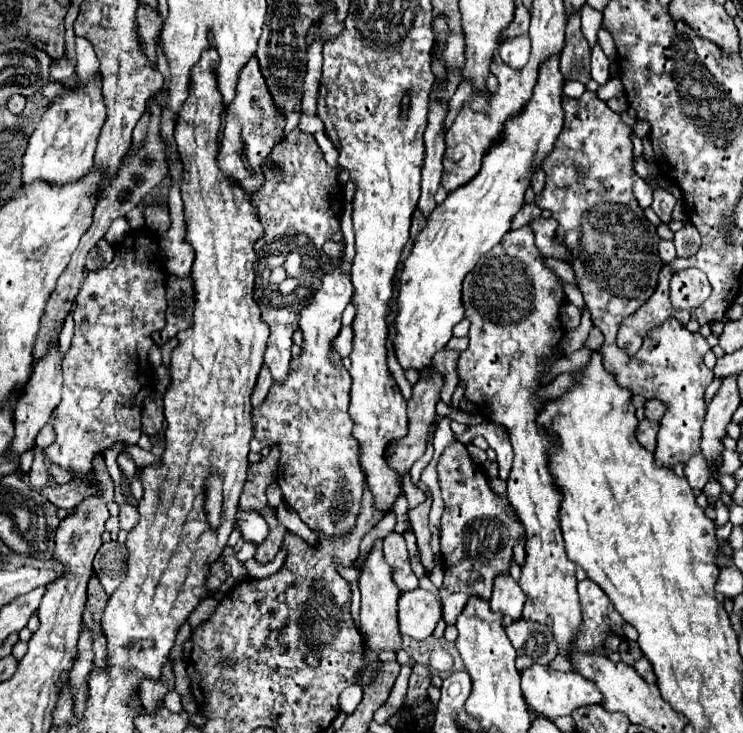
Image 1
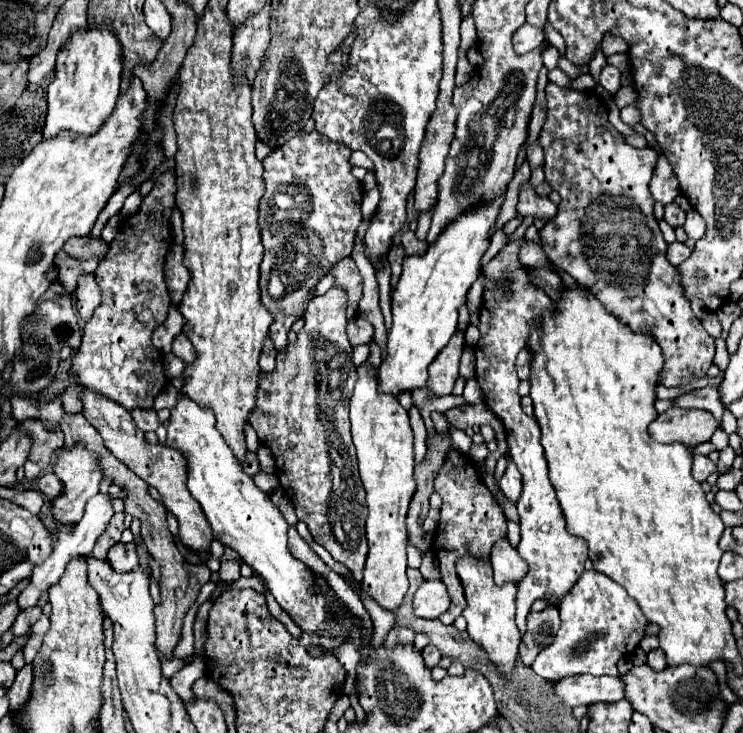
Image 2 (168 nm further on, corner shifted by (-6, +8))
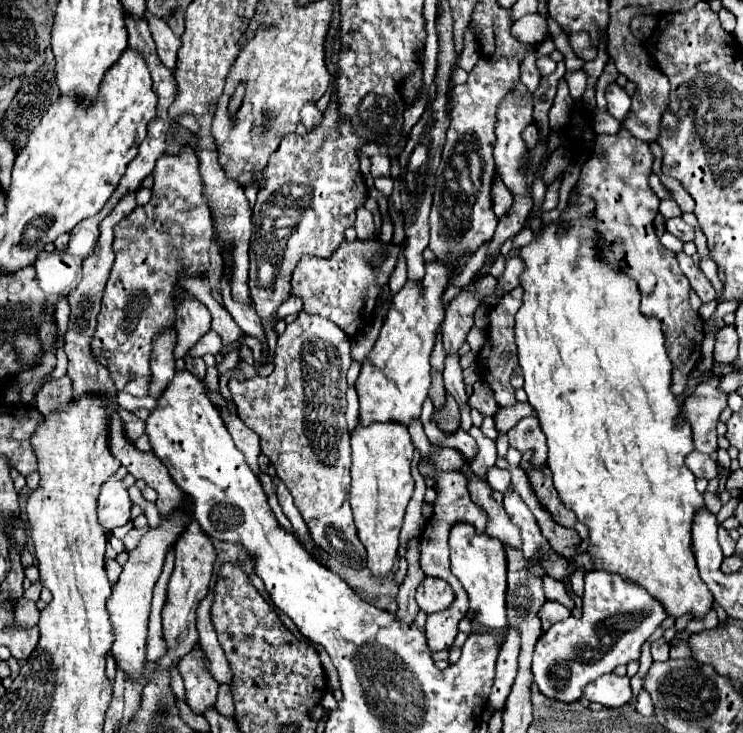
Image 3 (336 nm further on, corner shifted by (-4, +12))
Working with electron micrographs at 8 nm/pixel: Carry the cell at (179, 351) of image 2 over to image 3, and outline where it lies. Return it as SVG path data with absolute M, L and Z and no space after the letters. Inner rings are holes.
M209 332L207 336L203 336L203 340L199 340L199 344L195 344L195 348L191 348L191 356L205 356L205 354L217 354L221 350L221 338L217 332Z

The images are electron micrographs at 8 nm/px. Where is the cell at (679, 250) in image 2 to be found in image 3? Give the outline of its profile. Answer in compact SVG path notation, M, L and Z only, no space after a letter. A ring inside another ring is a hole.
M681 252L681 254L677 256L677 260L679 260L679 266L681 266L683 274L689 278L691 290L701 298L701 302L705 304L705 302L715 300L715 298L717 298L717 294L715 294L715 290L713 290L711 282L709 282L709 280L705 278L705 274L695 266L695 262L693 262L685 252Z

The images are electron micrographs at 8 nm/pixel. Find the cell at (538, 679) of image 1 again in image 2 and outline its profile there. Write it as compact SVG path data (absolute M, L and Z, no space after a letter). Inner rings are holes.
M567 676L555 680L551 686L561 702L571 708L589 706L593 702L617 702L625 698L619 676Z

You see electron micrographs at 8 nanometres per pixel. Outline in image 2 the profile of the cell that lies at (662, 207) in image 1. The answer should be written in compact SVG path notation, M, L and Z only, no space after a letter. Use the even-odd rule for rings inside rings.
M671 202L671 204L665 206L665 220L667 220L673 228L677 228L677 226L681 226L681 224L685 222L685 212L683 212L675 202Z

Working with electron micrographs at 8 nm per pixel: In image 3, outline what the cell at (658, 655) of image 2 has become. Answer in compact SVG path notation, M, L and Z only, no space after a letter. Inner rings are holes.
M659 638L655 642L651 642L651 654L655 662L665 662L669 658L669 644L665 638Z

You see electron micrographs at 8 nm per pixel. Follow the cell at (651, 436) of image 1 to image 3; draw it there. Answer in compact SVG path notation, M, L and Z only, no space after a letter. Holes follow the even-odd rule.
M713 374L707 382L701 382L693 396L685 398L683 414L691 422L695 450L711 454L717 450L717 420L727 408L727 394L719 390L721 376Z

